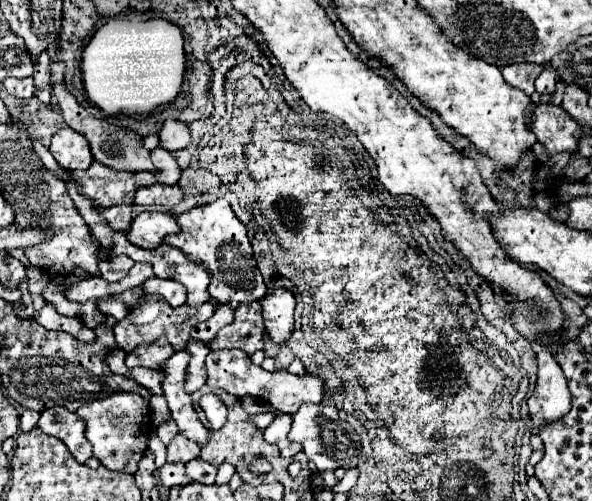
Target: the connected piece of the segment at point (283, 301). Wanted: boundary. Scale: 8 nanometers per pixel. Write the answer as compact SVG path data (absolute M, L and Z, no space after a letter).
M279 287L267 293L259 303L263 307L263 321L267 333L273 337L273 341L285 343L293 331L293 293Z

